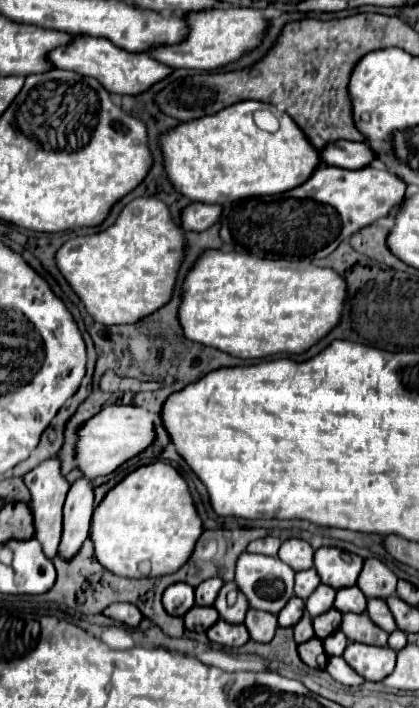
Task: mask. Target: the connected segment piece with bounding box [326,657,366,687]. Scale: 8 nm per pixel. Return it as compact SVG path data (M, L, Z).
M330 657L328 659L328 667L326 667L326 671L338 681L338 683L342 683L342 685L348 685L348 687L358 687L358 685L362 685L366 679L364 677L360 677L342 657Z

